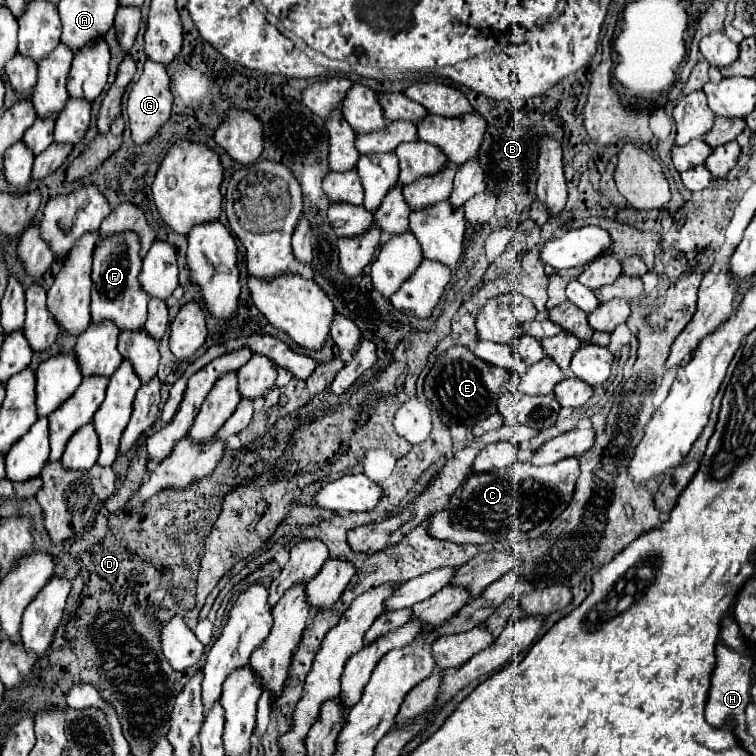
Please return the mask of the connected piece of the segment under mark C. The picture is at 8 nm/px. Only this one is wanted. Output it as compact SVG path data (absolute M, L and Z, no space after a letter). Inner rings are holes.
M568 457L552 465L534 467L528 463L516 461L512 467L504 467L490 473L472 473L466 477L466 481L454 491L448 505L430 515L426 519L428 523L428 535L440 541L452 541L452 543L496 543L496 541L528 541L540 537L550 523L568 507L570 495L574 493L574 483L578 479L578 459Z

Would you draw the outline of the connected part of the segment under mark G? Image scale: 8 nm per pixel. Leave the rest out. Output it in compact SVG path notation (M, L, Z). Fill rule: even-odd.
M148 59L144 63L144 71L142 71L140 79L134 83L134 87L128 95L128 105L126 105L134 143L140 145L140 143L150 141L156 135L156 131L168 121L170 109L172 109L172 93L170 93L170 77L168 77L166 65Z

